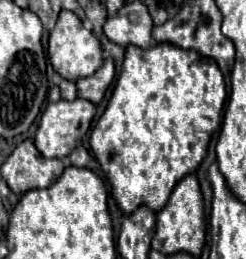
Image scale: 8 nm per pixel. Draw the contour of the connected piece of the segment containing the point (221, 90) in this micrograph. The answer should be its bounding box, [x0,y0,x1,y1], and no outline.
[89,43,227,213]

